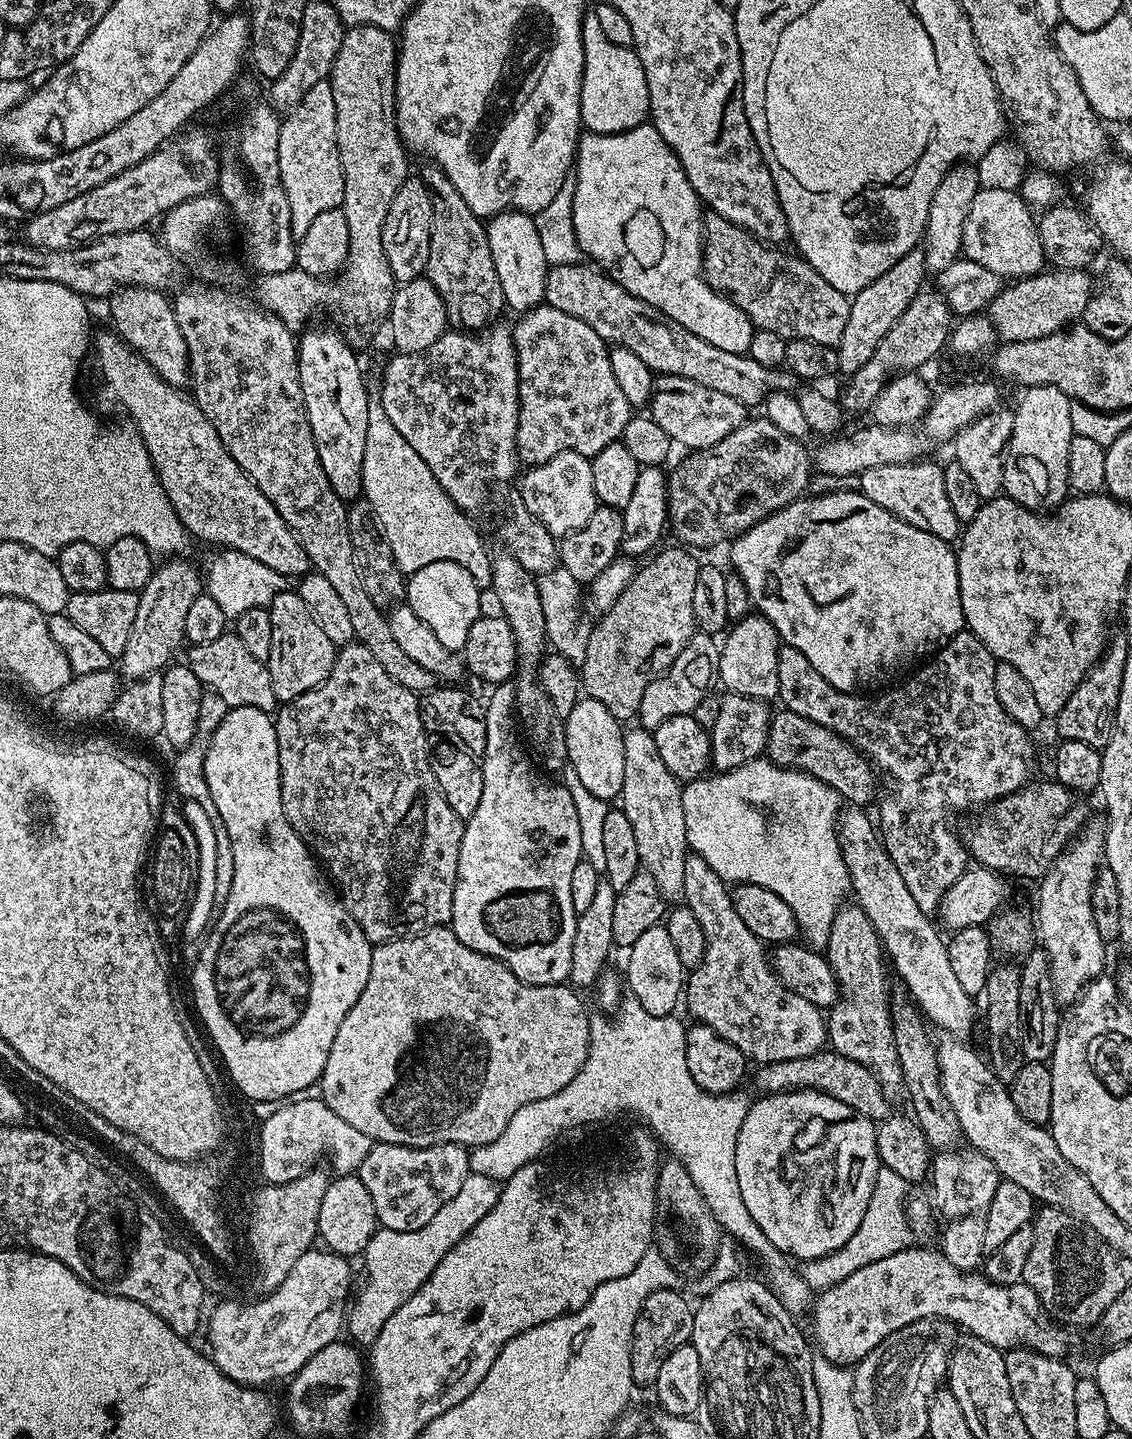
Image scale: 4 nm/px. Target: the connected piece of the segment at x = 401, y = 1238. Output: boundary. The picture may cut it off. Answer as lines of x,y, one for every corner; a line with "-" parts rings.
469,1172
458,1194
454,1194
454,1198
450,1198
450,1202
446,1202
446,1206
442,1206
442,1210
438,1210
422,1230
399,1232
377,1227
362,1253
364,1285
357,1298
355,1295
346,1316
346,1332
353,1336
351,1339
357,1345
371,1346
375,1342
386,1318
390,1318
390,1314
394,1314
394,1310
398,1310
398,1306
402,1306
402,1302
415,1294
430,1274
434,1274
434,1266
438,1266
444,1255
488,1213
490,1206
494,1206
500,1190
497,1181

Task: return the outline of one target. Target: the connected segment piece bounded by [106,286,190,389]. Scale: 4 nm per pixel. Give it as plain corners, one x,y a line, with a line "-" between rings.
126,286
119,288
107,297
108,312
112,315
111,327
117,336
127,344
131,344
134,351
142,359
150,362
150,366
170,386
183,389
189,383
188,351
186,350
186,338
182,338
182,330
178,330
178,318
171,299
164,297
165,293
159,288
143,288
142,286

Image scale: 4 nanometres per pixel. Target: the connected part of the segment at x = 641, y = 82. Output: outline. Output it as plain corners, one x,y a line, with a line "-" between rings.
594,14
585,15
584,25
582,26
582,50
584,51
584,69
582,70
582,90
580,91
580,122
587,131
590,132
625,132
631,128
637,128
640,124
645,123
649,119
650,113
650,90
646,86
646,70
642,70
642,62
638,58
638,54
626,46
617,46
615,42
610,42
610,38
606,38
606,34
602,34
602,29
598,18

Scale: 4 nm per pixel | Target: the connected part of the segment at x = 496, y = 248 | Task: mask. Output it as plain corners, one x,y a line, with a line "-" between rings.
509,210
499,212
487,221
490,258
494,258
494,270
498,270
498,286
502,286
505,305
516,314
529,312
544,303
546,274
550,267
542,250
541,236
535,219
527,212

